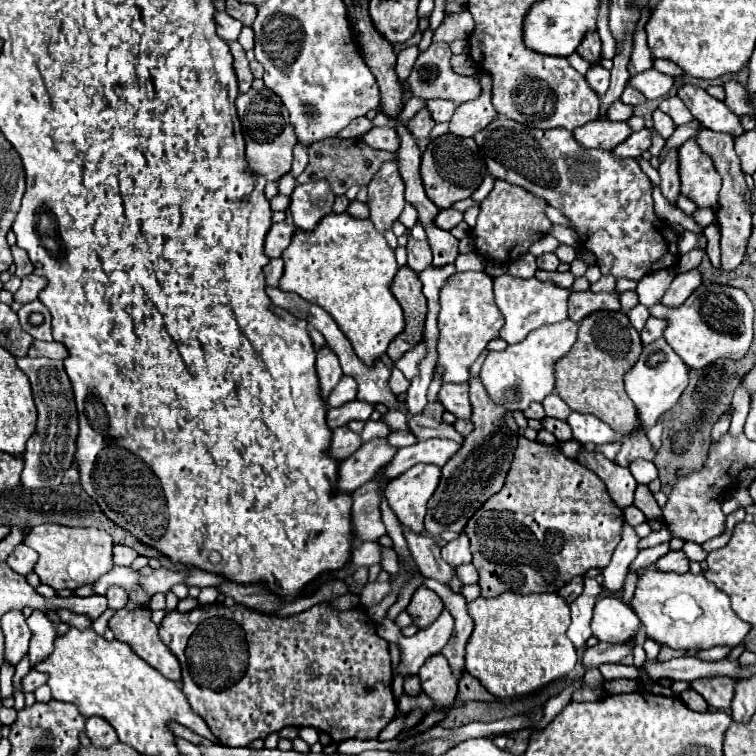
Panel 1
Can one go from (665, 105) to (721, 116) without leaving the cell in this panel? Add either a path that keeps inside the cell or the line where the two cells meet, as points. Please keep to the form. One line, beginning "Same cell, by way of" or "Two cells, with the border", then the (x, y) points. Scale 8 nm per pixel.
Two cells, with the border (677, 95), (678, 98), (686, 105), (686, 108), (692, 113), (694, 119)

